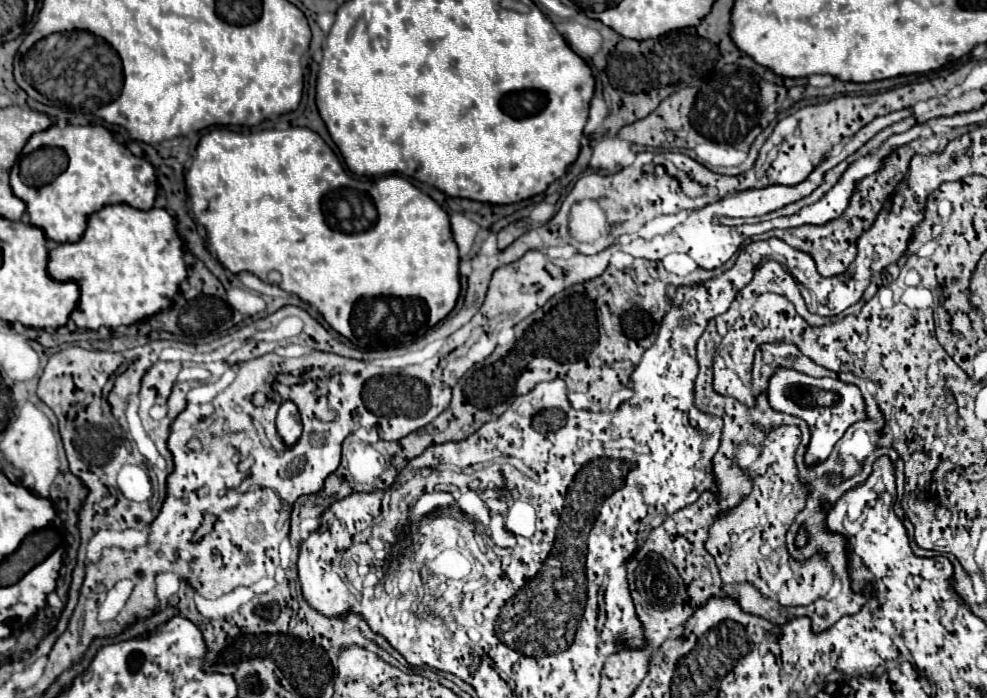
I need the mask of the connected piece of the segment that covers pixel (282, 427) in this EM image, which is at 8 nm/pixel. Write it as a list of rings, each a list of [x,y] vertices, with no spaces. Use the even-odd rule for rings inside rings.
[[[284,401],[278,409],[278,417],[276,417],[276,427],[278,427],[278,435],[282,437],[282,441],[290,447],[298,441],[300,433],[302,433],[302,423],[300,423],[300,411],[292,401]]]

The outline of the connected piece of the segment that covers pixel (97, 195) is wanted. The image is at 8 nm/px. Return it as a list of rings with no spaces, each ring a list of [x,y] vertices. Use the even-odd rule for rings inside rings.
[[[86,125],[86,127],[50,127],[46,131],[34,133],[22,149],[20,161],[10,171],[10,187],[18,199],[26,203],[26,213],[30,223],[44,231],[46,239],[56,243],[74,243],[82,237],[86,229],[88,215],[96,213],[104,205],[126,203],[134,209],[152,209],[156,199],[156,177],[154,167],[144,159],[132,155],[124,145],[114,141],[112,133],[104,127]],[[54,147],[62,149],[68,157],[64,171],[54,173],[48,181],[42,181],[42,165],[34,163],[36,151],[44,149],[54,155]],[[28,159],[28,167],[26,167]],[[34,167],[38,171],[34,171]],[[40,179],[40,181],[38,181]]]

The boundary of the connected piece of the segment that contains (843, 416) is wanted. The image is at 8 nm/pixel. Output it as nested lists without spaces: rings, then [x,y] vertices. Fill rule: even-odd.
[[[778,369],[772,375],[770,387],[768,387],[768,401],[770,401],[770,407],[774,407],[776,411],[796,415],[796,417],[804,419],[810,425],[812,441],[810,441],[808,453],[806,453],[806,463],[808,465],[824,461],[830,455],[830,451],[836,445],[836,441],[842,437],[842,433],[852,423],[856,423],[856,421],[866,417],[866,413],[864,413],[864,399],[862,399],[860,389],[856,385],[846,385],[846,383],[842,383],[838,379],[830,379],[830,377],[814,379],[814,377],[808,377],[804,373],[794,371],[794,369]],[[818,391],[832,391],[836,395],[834,405],[820,407],[816,403]]]

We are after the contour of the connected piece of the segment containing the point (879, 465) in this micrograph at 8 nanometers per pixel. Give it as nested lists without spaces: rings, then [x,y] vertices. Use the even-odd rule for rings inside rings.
[[[880,459],[876,461],[876,467],[874,467],[874,473],[878,479],[882,479],[882,485],[886,487],[886,491],[894,497],[896,495],[896,485],[894,485],[894,467],[890,463],[890,459]]]

